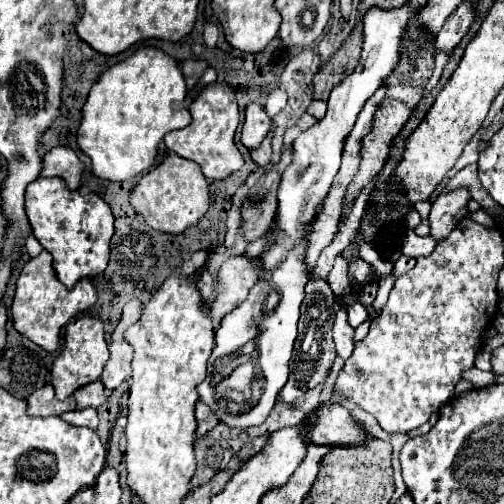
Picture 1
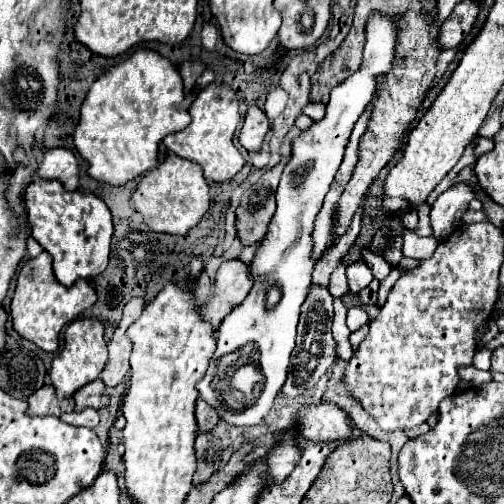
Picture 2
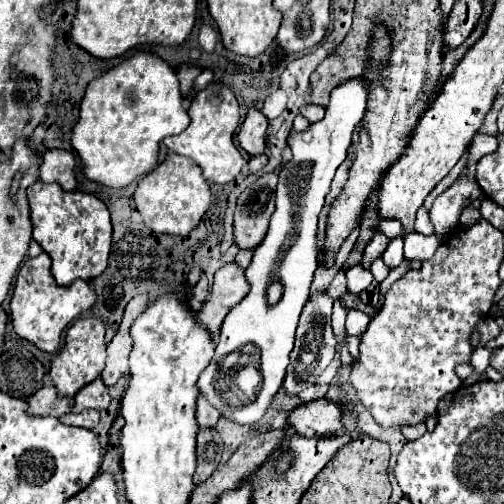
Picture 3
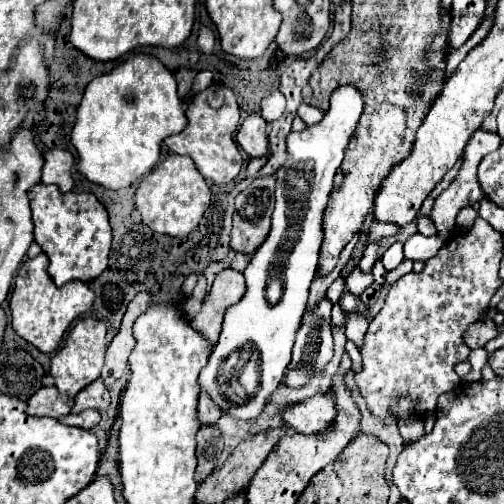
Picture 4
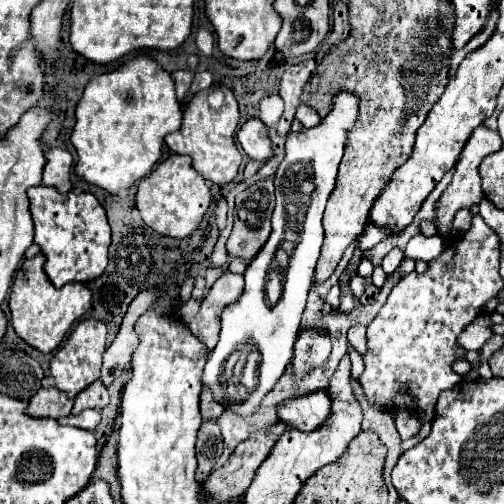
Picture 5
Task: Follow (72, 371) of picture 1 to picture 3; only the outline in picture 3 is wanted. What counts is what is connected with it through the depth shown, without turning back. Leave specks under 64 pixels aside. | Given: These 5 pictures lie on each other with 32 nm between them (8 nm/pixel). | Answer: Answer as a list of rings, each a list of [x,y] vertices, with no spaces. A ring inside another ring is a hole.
[[[80,318],[68,328],[64,348],[52,358],[52,366],[50,366],[50,376],[60,396],[72,398],[80,388],[84,388],[86,384],[90,384],[100,376],[106,362],[104,334],[106,334],[106,326],[100,318]]]

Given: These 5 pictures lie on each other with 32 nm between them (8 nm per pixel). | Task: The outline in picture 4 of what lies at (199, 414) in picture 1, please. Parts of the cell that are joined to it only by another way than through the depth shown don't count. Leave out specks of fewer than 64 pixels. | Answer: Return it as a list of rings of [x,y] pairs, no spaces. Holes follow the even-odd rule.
[[[202,392],[200,402],[198,402],[198,414],[200,414],[202,424],[216,424],[216,420],[222,416],[222,410],[210,400],[206,392]]]

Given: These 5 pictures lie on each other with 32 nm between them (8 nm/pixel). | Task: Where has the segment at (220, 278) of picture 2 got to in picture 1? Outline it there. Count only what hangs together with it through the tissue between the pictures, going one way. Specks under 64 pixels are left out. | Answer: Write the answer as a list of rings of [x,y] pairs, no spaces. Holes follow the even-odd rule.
[[[244,256],[228,258],[218,272],[216,298],[208,306],[208,316],[218,324],[224,314],[246,300],[250,288],[256,284],[256,276],[260,276],[260,264],[256,264],[256,260]]]

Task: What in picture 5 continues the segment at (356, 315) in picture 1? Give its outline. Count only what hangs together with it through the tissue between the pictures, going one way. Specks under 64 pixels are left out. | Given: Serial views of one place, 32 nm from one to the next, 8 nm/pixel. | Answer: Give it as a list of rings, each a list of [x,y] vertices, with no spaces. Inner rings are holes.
[[[354,326],[354,328],[350,328],[348,340],[350,340],[352,348],[354,348],[360,356],[364,356],[364,354],[368,352],[368,348],[366,348],[366,328],[364,328],[364,326]]]

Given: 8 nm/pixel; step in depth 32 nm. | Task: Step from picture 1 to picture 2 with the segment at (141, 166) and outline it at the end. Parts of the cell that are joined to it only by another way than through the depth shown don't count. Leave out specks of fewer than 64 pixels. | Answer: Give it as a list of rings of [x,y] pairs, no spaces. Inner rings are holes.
[[[140,48],[124,62],[112,66],[90,86],[80,108],[80,122],[74,130],[74,146],[88,162],[88,176],[110,186],[124,186],[146,174],[158,164],[158,146],[164,136],[184,130],[190,124],[190,114],[182,108],[184,90],[176,66],[154,50]]]

